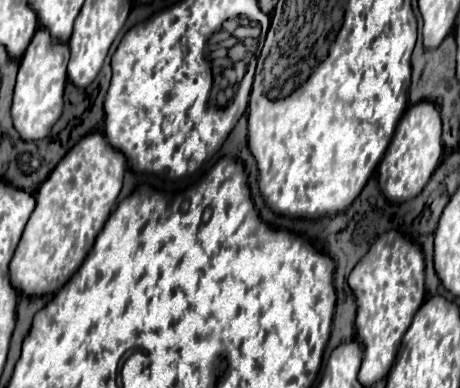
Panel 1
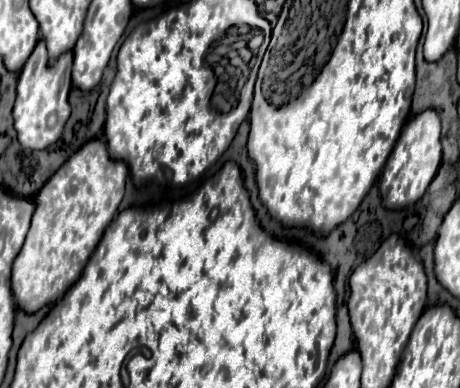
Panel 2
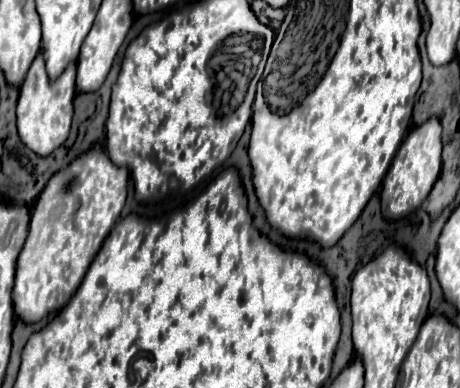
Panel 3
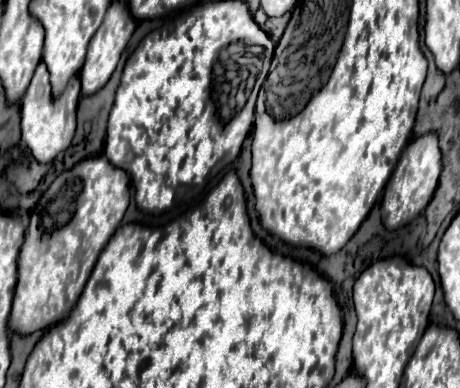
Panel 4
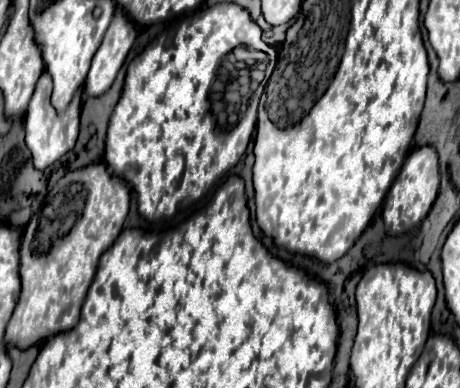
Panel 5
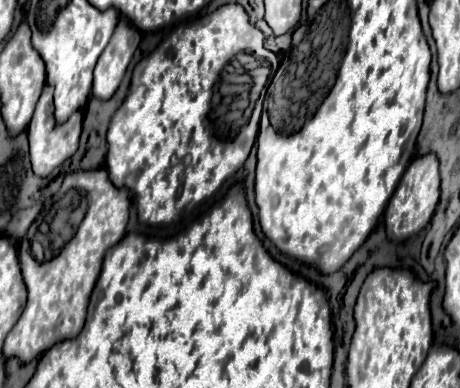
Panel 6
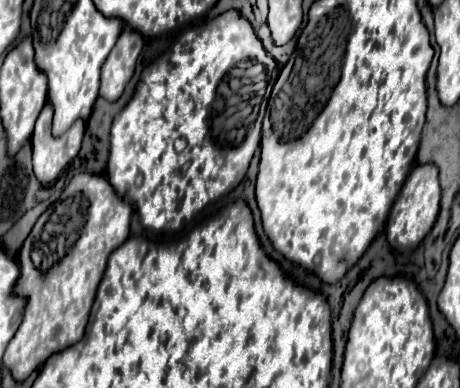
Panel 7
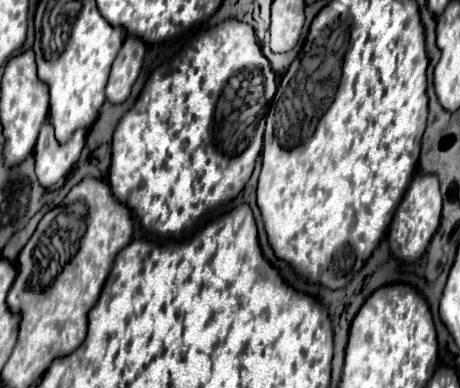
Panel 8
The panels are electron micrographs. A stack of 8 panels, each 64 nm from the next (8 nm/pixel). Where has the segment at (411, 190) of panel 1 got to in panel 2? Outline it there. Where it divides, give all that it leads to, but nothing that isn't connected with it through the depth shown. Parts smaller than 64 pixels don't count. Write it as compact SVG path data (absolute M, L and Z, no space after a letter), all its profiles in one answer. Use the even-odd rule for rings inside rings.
M428 108L420 114L414 114L404 124L398 142L392 150L392 154L386 160L386 166L380 174L380 194L386 208L404 208L408 204L414 204L422 198L426 188L430 186L432 178L438 172L438 166L442 162L442 146L440 146L440 118L438 114Z

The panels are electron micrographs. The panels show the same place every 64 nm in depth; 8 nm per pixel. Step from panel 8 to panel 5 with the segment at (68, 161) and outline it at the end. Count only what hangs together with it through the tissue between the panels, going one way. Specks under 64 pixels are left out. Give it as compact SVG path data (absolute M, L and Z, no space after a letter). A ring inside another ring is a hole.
M44 70L40 74L40 80L36 82L32 100L28 104L28 110L24 114L24 130L26 130L26 146L32 152L32 160L34 166L38 170L48 168L50 164L54 164L62 154L66 154L68 150L74 148L74 142L78 138L78 118L80 118L80 96L82 92L76 92L76 96L72 98L72 104L68 104L68 108L64 112L56 112L50 104L50 94L52 94L52 78L48 76L48 72Z

